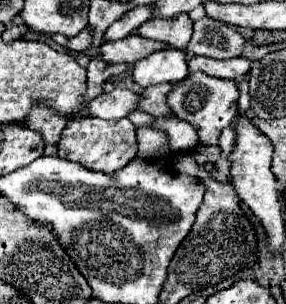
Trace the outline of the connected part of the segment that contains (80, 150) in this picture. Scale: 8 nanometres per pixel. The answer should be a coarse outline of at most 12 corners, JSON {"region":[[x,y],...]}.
{"region":[[78,117],[58,157],[116,173],[138,153],[130,119]]}

